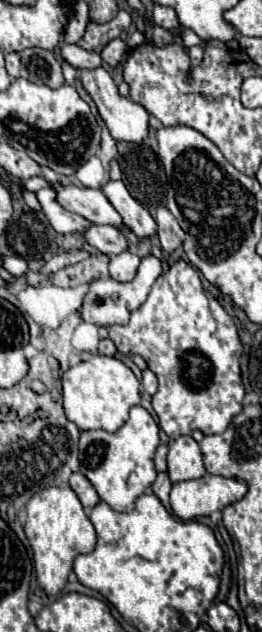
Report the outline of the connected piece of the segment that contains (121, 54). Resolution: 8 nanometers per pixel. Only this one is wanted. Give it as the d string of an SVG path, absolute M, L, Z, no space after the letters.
M114 39L114 41L110 41L110 43L102 49L100 57L102 57L102 61L108 63L110 67L118 67L118 65L126 59L126 53L128 53L128 45L126 45L122 39Z

